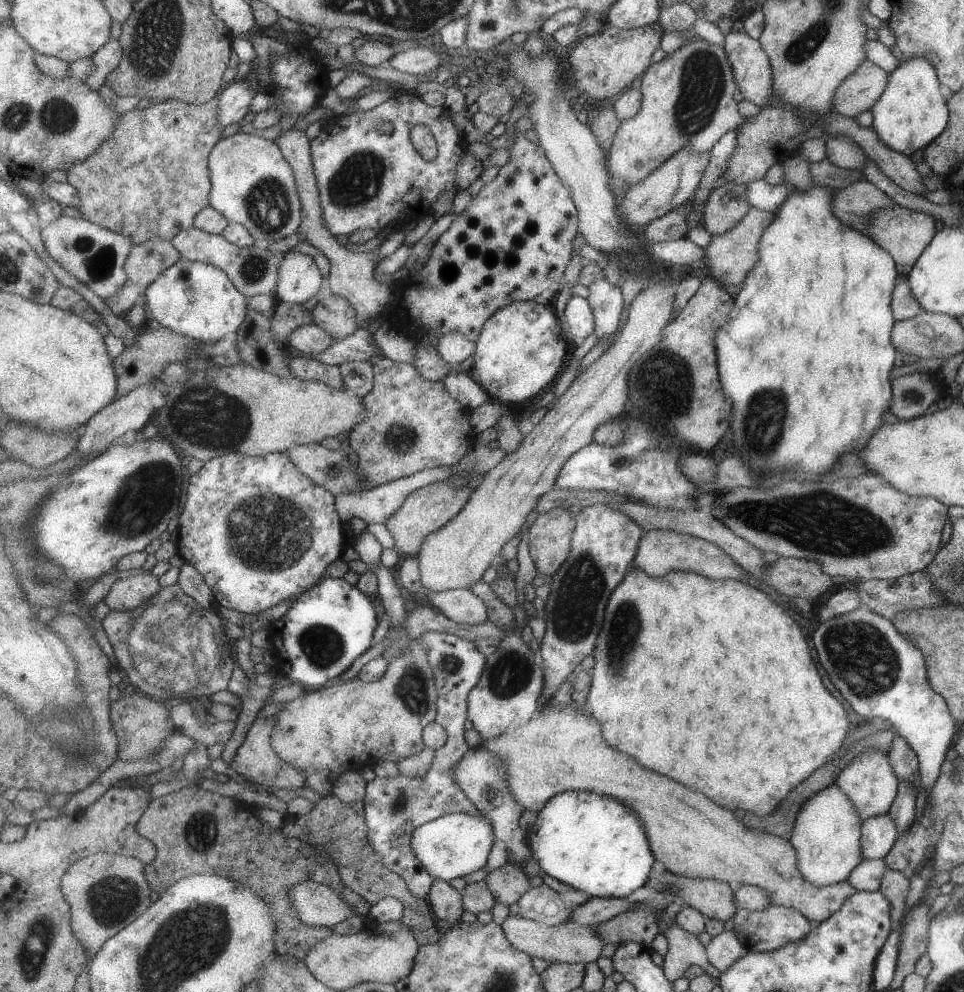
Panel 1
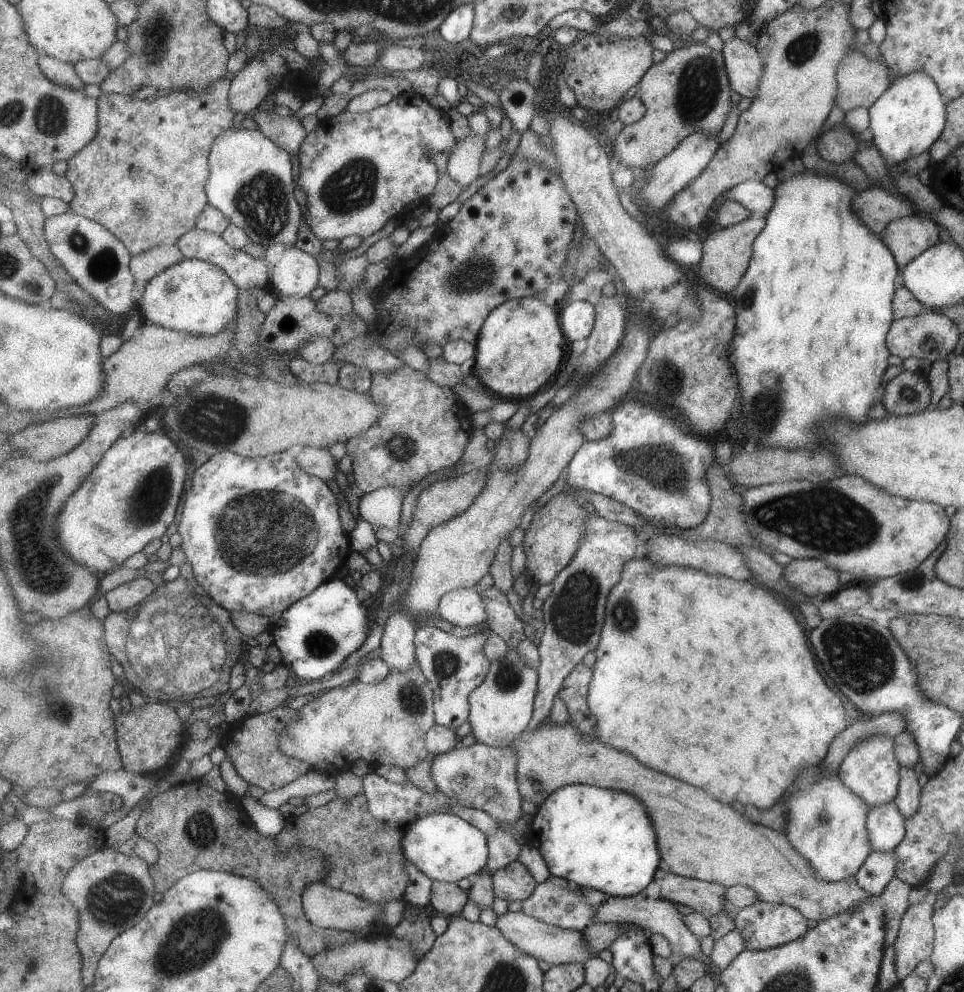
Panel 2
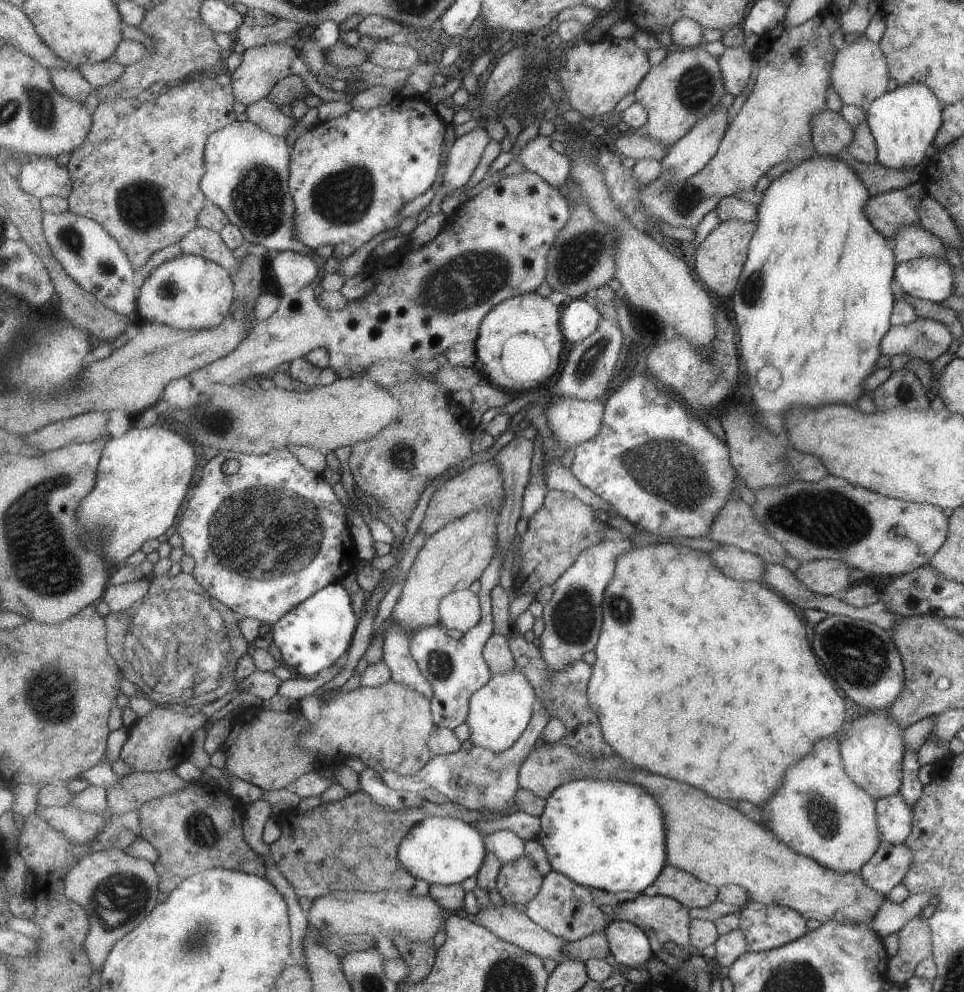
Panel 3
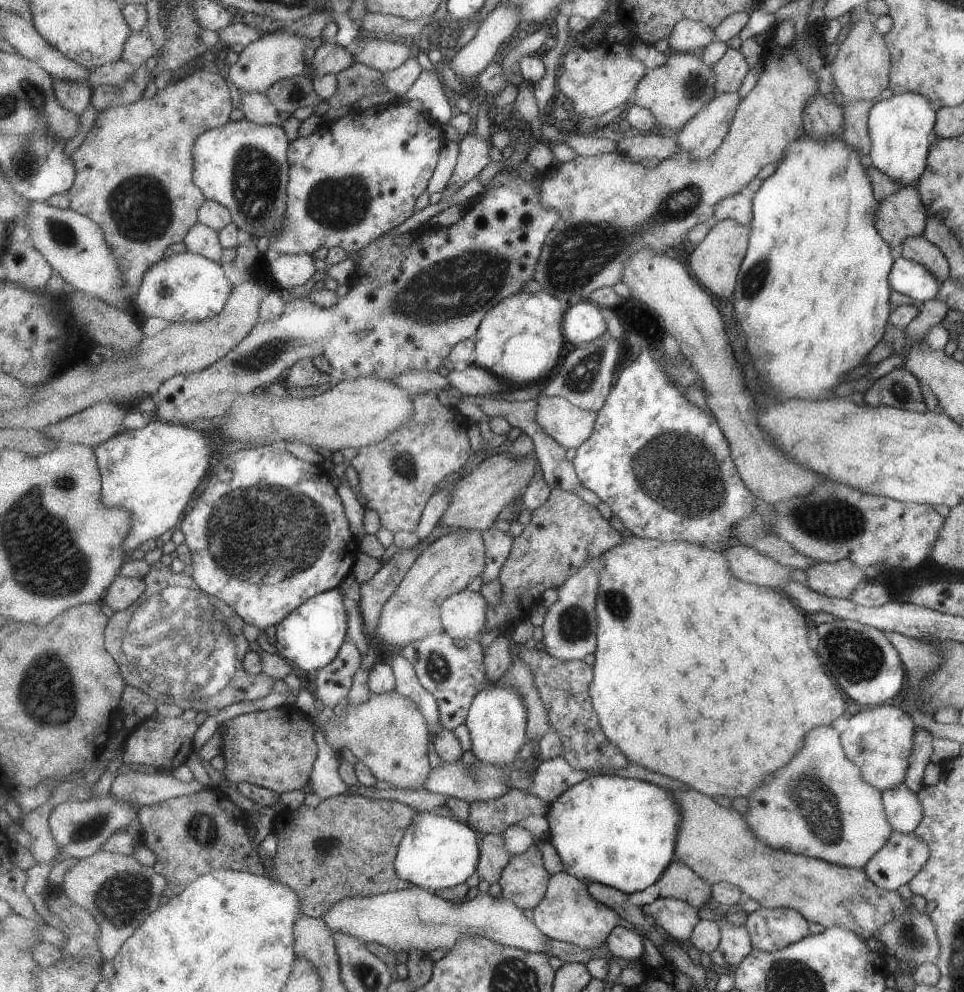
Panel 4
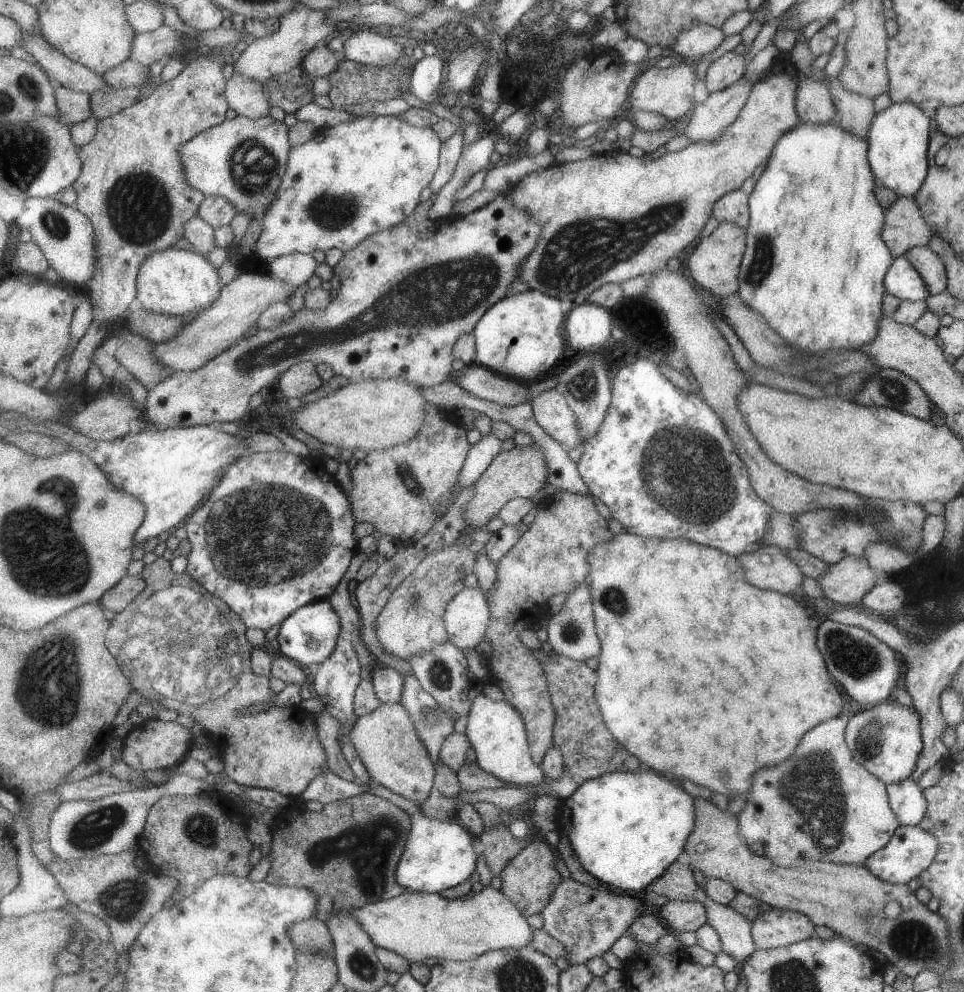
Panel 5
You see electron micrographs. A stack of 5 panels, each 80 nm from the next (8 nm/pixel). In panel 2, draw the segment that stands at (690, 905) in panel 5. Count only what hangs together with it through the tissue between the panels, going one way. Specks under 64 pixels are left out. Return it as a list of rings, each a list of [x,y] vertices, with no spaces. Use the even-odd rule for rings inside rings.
[[[643,895],[638,897],[610,897],[606,902],[598,906],[597,914],[594,918],[595,923],[618,923],[619,925],[627,923],[630,925],[638,925],[642,927],[648,933],[660,933],[668,942],[671,942],[676,949],[680,950],[679,958],[681,959],[681,952],[685,958],[691,957],[693,959],[708,962],[708,959],[704,958],[701,953],[701,942],[700,938],[686,925],[684,916],[681,915],[680,905],[670,900],[665,899],[654,899],[644,897]]]

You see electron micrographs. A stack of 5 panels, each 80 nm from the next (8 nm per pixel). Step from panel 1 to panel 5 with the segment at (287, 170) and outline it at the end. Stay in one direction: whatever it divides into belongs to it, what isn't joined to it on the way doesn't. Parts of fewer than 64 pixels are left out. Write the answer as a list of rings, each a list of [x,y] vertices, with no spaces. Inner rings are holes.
[[[237,114],[234,119],[227,119],[216,127],[203,131],[184,144],[180,150],[184,164],[184,176],[193,188],[204,192],[206,196],[222,196],[230,200],[241,212],[247,212],[249,219],[260,220],[266,215],[268,206],[279,195],[284,179],[290,151],[289,127],[283,121],[275,120],[270,115],[260,119],[250,119]]]

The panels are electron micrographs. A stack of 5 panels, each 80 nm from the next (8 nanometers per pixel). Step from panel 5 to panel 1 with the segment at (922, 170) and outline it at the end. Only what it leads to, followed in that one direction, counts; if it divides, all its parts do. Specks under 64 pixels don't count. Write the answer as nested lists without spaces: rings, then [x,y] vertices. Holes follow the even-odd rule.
[[[913,57],[899,63],[888,74],[884,94],[870,108],[870,126],[885,147],[908,157],[915,151],[923,150],[944,131],[948,122],[948,108],[945,108],[945,100],[939,94],[939,83],[935,66],[925,57]]]

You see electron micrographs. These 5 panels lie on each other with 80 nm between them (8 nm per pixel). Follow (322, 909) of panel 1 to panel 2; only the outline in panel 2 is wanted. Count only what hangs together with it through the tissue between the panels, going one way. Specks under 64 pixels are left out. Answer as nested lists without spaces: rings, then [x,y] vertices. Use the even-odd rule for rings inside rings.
[[[313,883],[307,886],[302,899],[305,914],[313,924],[324,929],[337,929],[340,931],[353,931],[373,924],[379,916],[384,914],[385,902],[389,902],[385,900],[383,902],[370,901],[355,893],[332,889],[323,883]]]

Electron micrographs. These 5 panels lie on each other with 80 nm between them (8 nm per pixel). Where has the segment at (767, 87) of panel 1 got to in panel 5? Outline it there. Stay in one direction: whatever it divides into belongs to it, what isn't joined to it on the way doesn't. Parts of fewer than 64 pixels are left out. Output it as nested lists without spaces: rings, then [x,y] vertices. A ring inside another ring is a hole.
[[[733,50],[726,52],[711,63],[705,80],[709,94],[722,91],[725,87],[735,83],[744,74],[746,66],[747,62],[743,57],[735,54]]]

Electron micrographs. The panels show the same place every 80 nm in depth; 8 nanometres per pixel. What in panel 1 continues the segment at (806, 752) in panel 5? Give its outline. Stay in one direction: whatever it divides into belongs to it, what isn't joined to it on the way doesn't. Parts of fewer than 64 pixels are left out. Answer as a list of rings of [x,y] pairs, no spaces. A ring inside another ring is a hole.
[[[835,783],[811,796],[811,800],[799,810],[789,840],[796,851],[796,864],[804,879],[817,888],[848,879],[849,872],[863,859],[863,846],[860,845],[862,826],[855,806]]]

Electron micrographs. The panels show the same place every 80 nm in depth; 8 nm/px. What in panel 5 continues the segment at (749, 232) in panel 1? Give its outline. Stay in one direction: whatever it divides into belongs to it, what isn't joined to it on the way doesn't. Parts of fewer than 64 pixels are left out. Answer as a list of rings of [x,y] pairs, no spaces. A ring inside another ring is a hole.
[[[721,221],[707,237],[695,243],[694,251],[688,260],[687,273],[711,293],[722,298],[735,294],[739,290],[740,260],[744,254],[747,230],[739,225]]]

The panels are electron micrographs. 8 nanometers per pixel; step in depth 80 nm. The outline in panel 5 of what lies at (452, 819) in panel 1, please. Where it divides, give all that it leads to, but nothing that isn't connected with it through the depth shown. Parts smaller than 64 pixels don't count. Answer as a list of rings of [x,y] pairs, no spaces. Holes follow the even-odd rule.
[[[383,785],[376,786],[376,795],[400,806],[412,816],[412,831],[397,867],[397,882],[402,887],[410,893],[441,894],[473,876],[478,856],[473,846],[475,837],[460,821],[438,821],[425,816],[417,803],[395,794]]]

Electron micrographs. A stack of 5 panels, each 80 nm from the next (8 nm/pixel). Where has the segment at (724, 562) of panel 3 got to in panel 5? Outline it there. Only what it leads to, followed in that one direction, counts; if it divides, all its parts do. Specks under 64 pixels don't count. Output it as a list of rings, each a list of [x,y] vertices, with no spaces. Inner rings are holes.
[[[775,545],[759,547],[755,552],[735,557],[743,567],[749,584],[781,592],[782,595],[802,593],[801,580],[804,576],[795,563]]]

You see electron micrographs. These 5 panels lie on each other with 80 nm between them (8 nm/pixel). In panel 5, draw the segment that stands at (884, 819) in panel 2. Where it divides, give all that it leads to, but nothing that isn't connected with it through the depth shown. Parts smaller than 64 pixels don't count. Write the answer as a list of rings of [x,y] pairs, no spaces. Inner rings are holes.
[[[911,778],[887,785],[888,803],[896,814],[899,826],[915,826],[926,811],[922,789]]]

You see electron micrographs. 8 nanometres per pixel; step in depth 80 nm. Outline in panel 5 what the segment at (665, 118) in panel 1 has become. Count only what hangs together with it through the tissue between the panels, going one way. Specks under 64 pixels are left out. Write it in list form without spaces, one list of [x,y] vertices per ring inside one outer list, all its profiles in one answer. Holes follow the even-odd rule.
[[[679,58],[672,67],[660,69],[654,66],[637,77],[629,101],[635,110],[664,114],[670,122],[678,125],[680,118],[683,118],[689,110],[694,110],[696,106],[693,96],[695,96],[697,82],[699,80],[697,80],[695,68],[691,68]]]

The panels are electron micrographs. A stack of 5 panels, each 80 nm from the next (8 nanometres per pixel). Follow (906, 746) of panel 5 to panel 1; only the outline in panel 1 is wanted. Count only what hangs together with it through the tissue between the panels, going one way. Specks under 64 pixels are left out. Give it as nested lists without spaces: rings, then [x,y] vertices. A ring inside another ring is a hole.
[[[865,750],[859,756],[855,756],[851,764],[847,764],[847,768],[842,768],[838,772],[834,783],[855,806],[862,822],[876,815],[885,815],[892,806],[893,800],[896,799],[896,788],[899,786],[886,754],[879,750],[873,750],[873,752]]]

